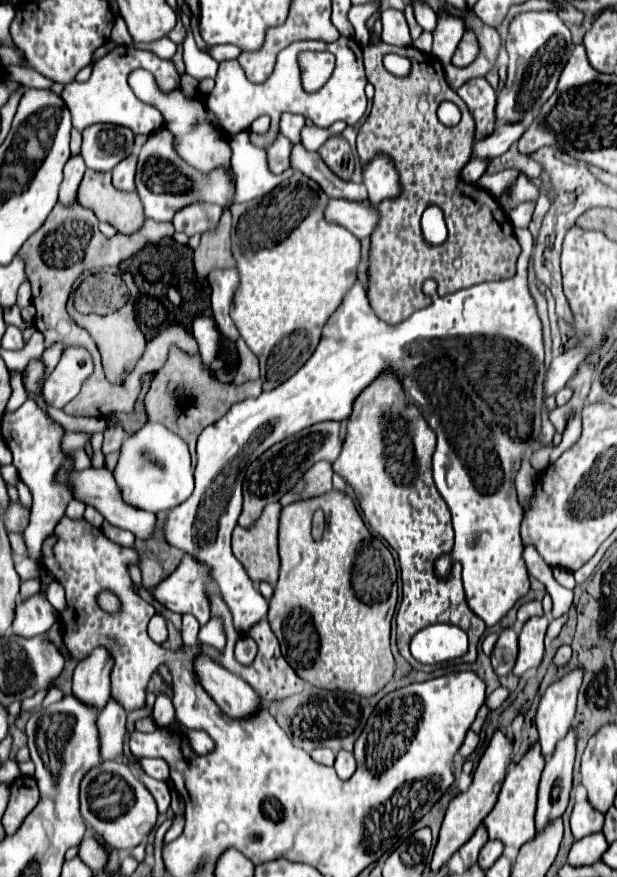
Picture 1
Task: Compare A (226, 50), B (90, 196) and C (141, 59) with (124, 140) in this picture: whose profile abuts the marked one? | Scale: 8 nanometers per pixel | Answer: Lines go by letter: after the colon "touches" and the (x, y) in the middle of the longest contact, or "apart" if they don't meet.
A: apart
B: touches (98, 171)
C: touches (112, 123)

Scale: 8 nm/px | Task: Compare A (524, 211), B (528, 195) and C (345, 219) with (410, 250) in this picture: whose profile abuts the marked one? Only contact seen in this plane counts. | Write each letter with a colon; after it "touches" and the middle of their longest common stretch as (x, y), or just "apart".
A: touches (510, 221)
B: touches (501, 206)
C: touches (379, 220)

